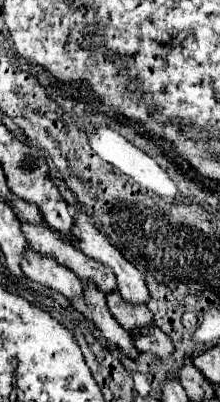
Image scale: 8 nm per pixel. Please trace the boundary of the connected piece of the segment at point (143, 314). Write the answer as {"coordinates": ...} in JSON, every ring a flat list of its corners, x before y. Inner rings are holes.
{"coordinates":[[115,289,115,291,109,291,105,297,107,297,109,311,111,311,113,317,119,321,119,325,125,327,129,333,135,331,135,329,153,325,153,313,147,309,147,305,139,307,139,305,127,303,127,301,119,295,117,289]]}

